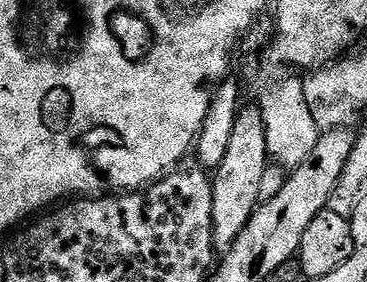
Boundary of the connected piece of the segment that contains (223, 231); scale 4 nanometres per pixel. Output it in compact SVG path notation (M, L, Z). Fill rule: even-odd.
M258 106L243 107L236 118L236 127L232 130L232 138L228 141L228 151L224 154L224 162L212 172L212 222L214 223L214 250L223 254L232 250L232 244L244 226L252 218L263 199L262 187L266 184L266 167L272 164L265 136L265 122L262 110Z

